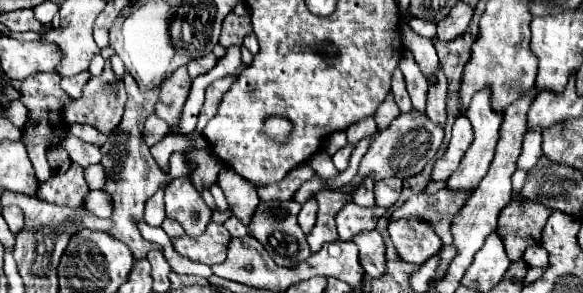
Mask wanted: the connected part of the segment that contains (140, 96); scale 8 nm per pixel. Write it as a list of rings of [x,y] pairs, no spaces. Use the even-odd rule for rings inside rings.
[[[130,73],[124,75],[124,85],[126,85],[126,93],[128,93],[128,103],[126,103],[126,109],[124,109],[124,117],[122,117],[120,127],[110,135],[110,141],[102,147],[104,155],[102,155],[100,163],[106,167],[106,173],[108,173],[108,181],[106,181],[104,189],[114,199],[114,213],[112,213],[114,227],[112,227],[110,233],[114,237],[118,237],[120,241],[124,241],[130,247],[130,251],[136,259],[142,259],[142,257],[146,257],[146,253],[150,249],[160,249],[154,243],[144,241],[144,237],[140,235],[140,231],[136,227],[136,221],[142,217],[146,199],[152,197],[162,185],[168,185],[175,178],[188,176],[190,168],[187,165],[184,152],[177,151],[169,159],[169,172],[162,173],[160,171],[160,167],[156,165],[156,161],[150,153],[150,147],[142,139],[144,121],[146,121],[148,115],[154,113],[156,101],[144,101],[144,91],[138,89],[138,83],[134,81],[134,77],[130,77]]]

